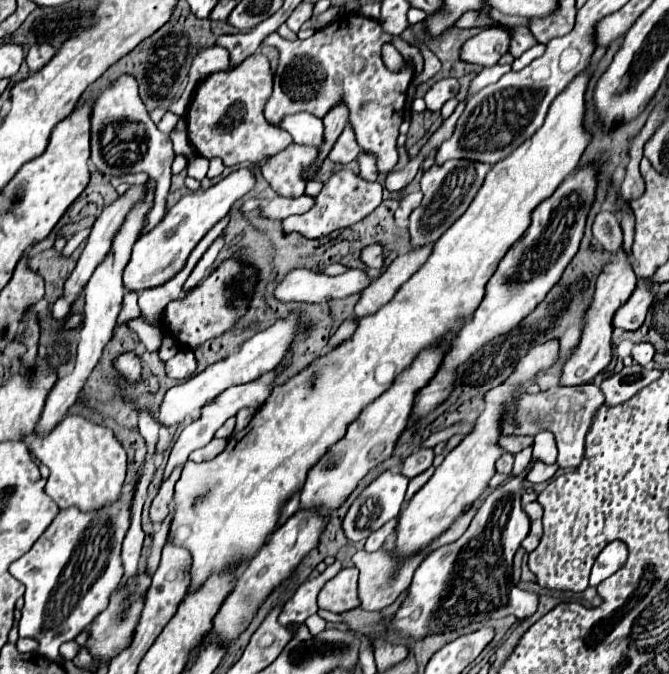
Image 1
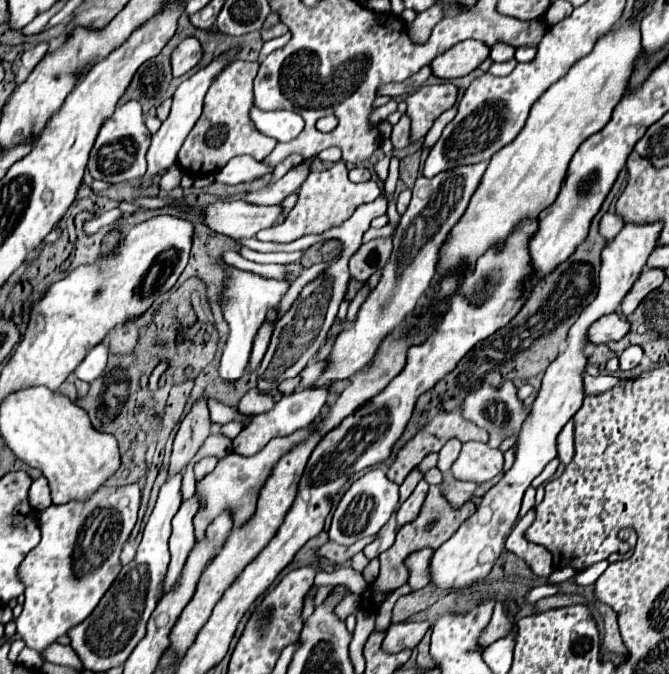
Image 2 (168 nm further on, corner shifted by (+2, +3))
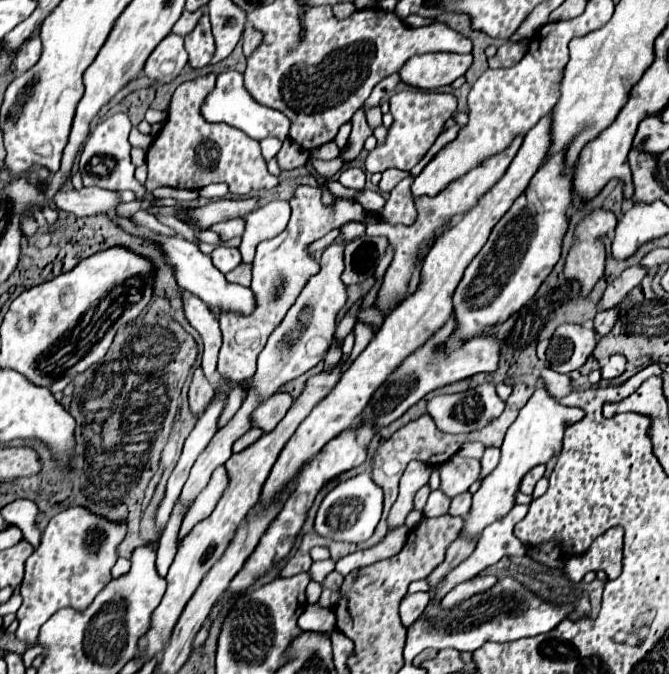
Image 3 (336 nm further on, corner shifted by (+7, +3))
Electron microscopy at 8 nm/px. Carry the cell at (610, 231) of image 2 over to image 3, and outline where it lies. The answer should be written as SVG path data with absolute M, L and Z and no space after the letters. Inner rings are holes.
M595 209L575 229L575 241L565 261L565 275L583 285L583 295L587 295L603 275L606 250L599 238L615 229L615 225L617 219L611 211Z

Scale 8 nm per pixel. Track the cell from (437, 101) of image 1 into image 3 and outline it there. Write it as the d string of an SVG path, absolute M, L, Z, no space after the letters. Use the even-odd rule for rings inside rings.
M401 91L391 97L391 115L393 125L389 127L389 135L383 145L377 145L367 161L365 171L369 173L381 173L389 167L411 171L429 151L429 147L435 143L439 133L443 131L445 121L457 111L457 99L453 93L439 93L439 91Z

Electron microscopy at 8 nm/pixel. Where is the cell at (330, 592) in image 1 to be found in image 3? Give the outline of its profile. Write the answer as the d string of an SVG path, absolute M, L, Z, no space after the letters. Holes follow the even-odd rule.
M318 604L307 605L298 619L303 631L333 631L335 629L335 611L322 608Z

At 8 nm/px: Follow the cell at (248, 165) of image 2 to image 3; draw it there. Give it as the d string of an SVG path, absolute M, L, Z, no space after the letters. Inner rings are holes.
M267 137L267 139L261 141L261 149L263 149L265 161L271 161L277 155L277 151L281 149L281 141L275 139L275 137Z

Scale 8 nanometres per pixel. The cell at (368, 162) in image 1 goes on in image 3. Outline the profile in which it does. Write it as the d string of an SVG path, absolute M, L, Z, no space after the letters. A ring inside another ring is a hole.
M347 167L339 175L339 183L351 189L363 189L365 187L365 171L357 167Z

